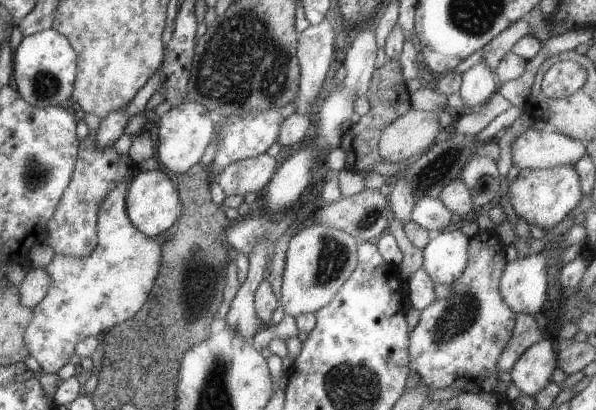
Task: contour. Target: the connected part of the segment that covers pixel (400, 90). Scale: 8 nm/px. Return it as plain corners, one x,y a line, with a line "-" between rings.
386,60
383,66
372,72
366,92
370,105
369,110
360,116
357,122
351,124
347,130
341,132
341,138
339,138
338,147
345,152
343,166
345,170
357,172
362,177
373,172
381,174
388,180
390,176
401,174
412,161
412,159
405,158
401,162
391,164
391,162
385,162
378,152
378,140
381,131
410,108
408,93
407,88
405,88
405,80
401,76
399,60

